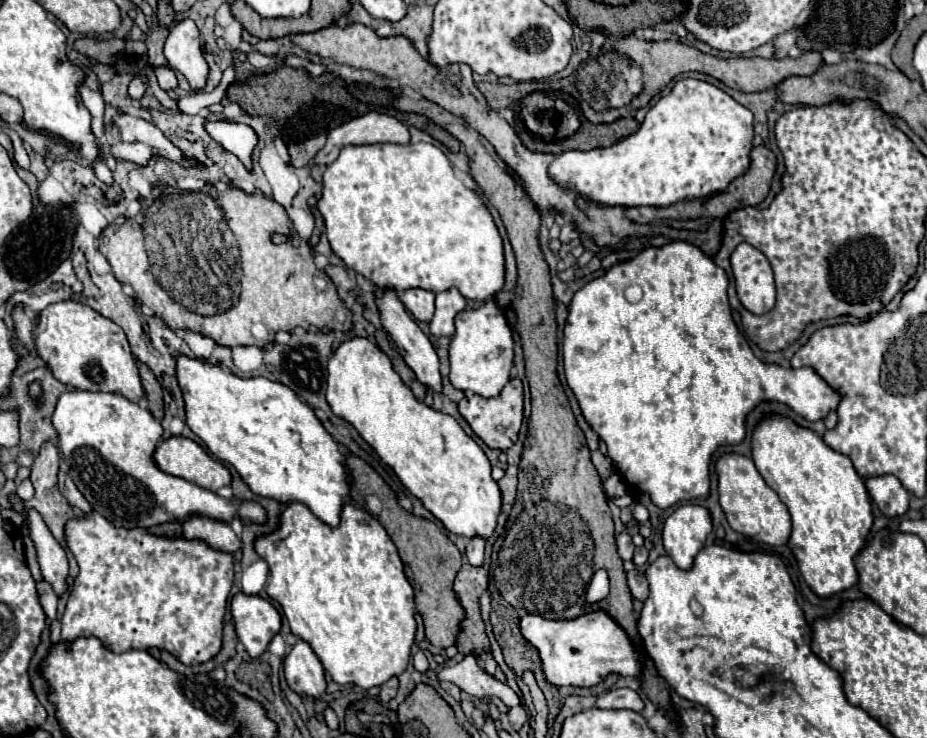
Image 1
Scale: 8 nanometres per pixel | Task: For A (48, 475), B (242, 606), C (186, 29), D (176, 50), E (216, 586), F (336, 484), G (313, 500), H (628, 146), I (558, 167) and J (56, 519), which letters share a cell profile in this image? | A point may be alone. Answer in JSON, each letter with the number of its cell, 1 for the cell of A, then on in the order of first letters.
{"A":1,"B":2,"C":3,"D":3,"E":4,"F":5,"G":5,"H":6,"I":6,"J":1}

